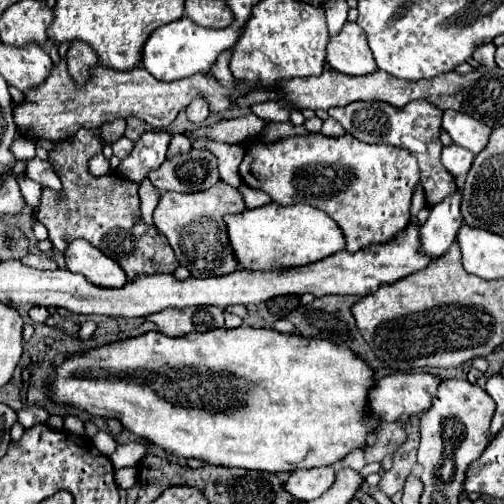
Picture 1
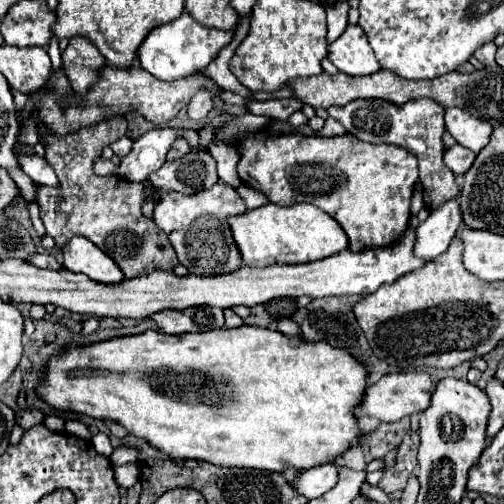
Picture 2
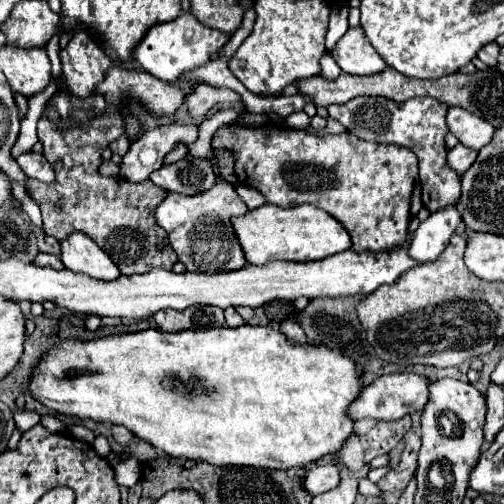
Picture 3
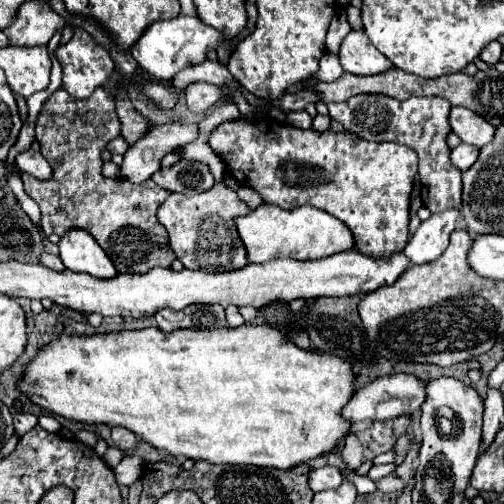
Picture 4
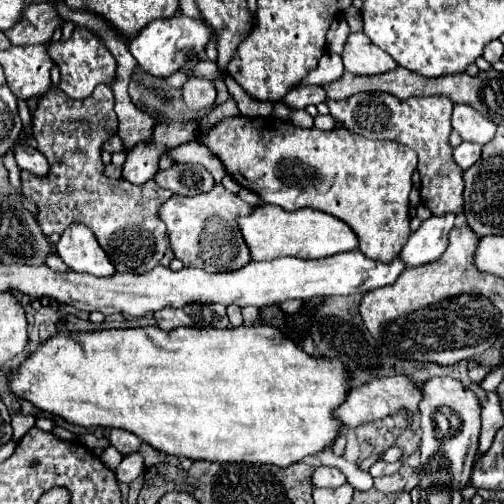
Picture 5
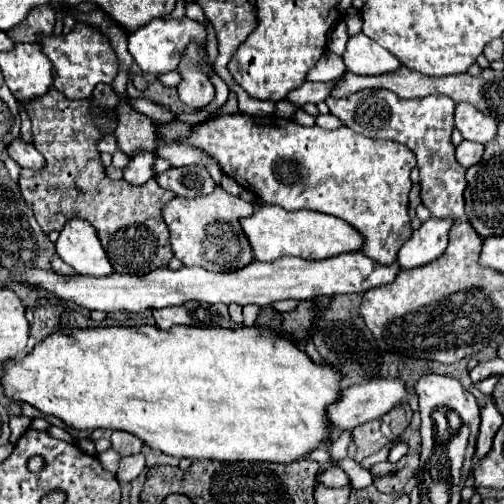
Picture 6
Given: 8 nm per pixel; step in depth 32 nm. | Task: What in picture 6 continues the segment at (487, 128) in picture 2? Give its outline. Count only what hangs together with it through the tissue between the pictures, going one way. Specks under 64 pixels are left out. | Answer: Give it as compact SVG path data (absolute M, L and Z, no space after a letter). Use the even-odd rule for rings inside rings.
M458 104L454 122L464 140L486 144L496 136L496 122L472 104Z

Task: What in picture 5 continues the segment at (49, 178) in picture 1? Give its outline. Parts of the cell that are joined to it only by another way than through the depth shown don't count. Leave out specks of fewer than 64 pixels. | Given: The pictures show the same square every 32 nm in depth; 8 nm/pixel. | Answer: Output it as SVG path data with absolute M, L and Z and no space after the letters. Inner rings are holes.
M16 142L12 146L12 150L14 150L14 158L22 170L30 170L32 174L38 174L38 176L48 174L48 162L36 148Z

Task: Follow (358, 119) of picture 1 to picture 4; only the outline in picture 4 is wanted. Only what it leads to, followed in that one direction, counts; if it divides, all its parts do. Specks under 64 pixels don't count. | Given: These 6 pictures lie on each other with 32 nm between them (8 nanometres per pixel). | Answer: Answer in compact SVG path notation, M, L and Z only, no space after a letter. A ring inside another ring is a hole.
M358 94L346 102L328 104L330 116L340 122L348 132L376 142L398 142L412 148L420 158L422 204L432 212L446 212L446 208L460 208L462 204L462 172L452 166L446 136L450 134L448 112L452 104L442 98L408 98L404 102L384 94Z

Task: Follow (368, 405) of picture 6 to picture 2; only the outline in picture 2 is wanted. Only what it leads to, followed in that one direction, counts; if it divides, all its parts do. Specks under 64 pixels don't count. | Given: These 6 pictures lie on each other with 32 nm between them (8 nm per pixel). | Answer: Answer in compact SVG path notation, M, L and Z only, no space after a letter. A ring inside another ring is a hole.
M398 372L386 374L376 384L370 384L354 408L354 416L358 418L358 426L364 434L376 429L380 422L396 422L414 412L422 412L430 404L434 382L426 372Z

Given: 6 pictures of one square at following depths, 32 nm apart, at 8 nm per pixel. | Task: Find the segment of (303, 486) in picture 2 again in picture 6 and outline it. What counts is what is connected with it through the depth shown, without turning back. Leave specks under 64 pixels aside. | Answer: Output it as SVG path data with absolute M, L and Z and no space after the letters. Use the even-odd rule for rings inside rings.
M334 466L334 468L326 470L322 476L318 476L316 482L324 484L324 486L330 486L330 488L342 488L342 486L350 484L350 478L340 466Z

